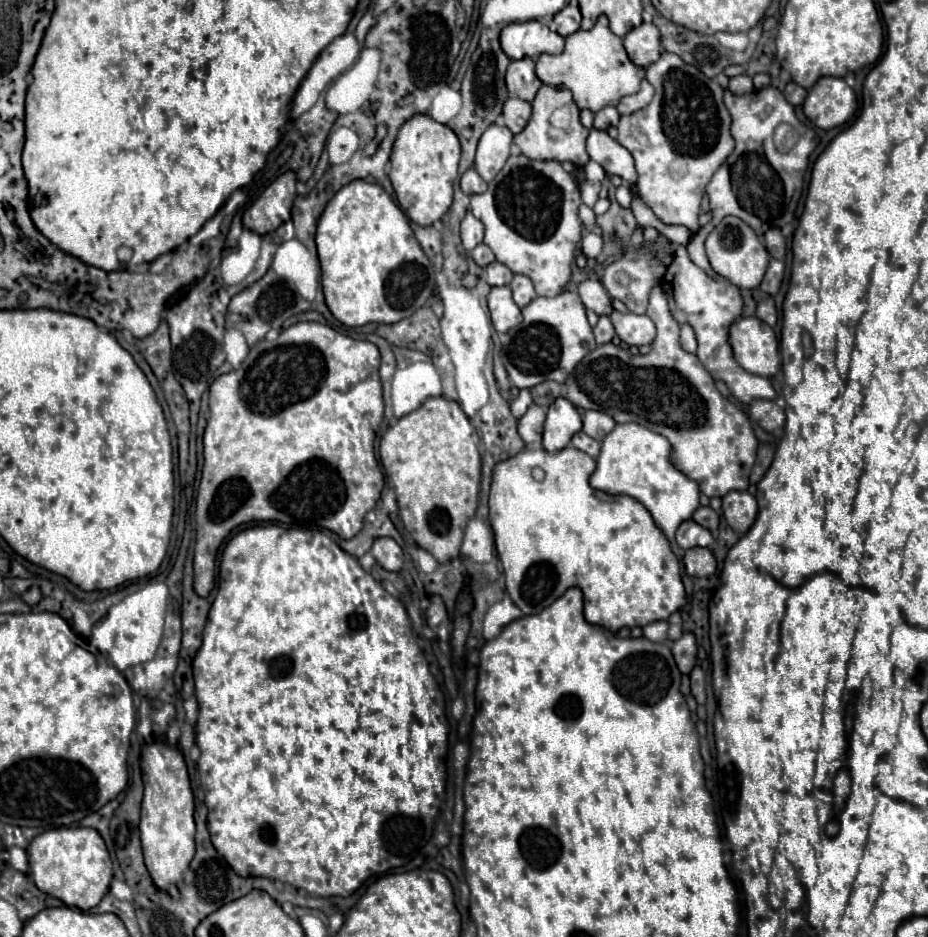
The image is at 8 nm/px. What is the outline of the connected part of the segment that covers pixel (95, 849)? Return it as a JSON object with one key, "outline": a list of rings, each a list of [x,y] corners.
{"outline":[[[80,825],[50,829],[46,833],[36,835],[30,841],[30,845],[26,847],[26,853],[28,853],[28,863],[32,863],[30,873],[34,877],[36,887],[40,891],[48,893],[50,897],[60,899],[68,907],[88,911],[88,909],[92,909],[92,907],[96,907],[100,903],[100,899],[106,895],[106,891],[110,887],[112,859],[110,859],[110,853],[108,853],[106,845],[104,845],[104,839],[100,837],[100,833],[96,829]]]}

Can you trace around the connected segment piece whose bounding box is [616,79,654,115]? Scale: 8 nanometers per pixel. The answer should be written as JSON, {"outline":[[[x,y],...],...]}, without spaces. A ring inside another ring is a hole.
{"outline":[[[644,79],[640,91],[634,93],[634,95],[624,97],[616,109],[618,109],[620,115],[630,115],[630,113],[634,113],[638,109],[644,109],[652,101],[652,95],[654,95],[654,87]]]}

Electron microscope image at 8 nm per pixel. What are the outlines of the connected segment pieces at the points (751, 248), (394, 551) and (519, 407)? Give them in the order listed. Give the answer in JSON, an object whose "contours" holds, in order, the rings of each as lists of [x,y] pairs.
{"contours":[[[[724,217],[706,237],[706,253],[710,259],[712,269],[722,275],[724,279],[728,279],[730,283],[734,283],[740,289],[754,289],[762,283],[762,277],[768,269],[768,261],[770,255],[766,253],[766,247],[762,245],[762,241],[758,239],[758,235],[754,233],[754,229],[750,229],[742,219],[738,217]]],[[[380,537],[374,541],[372,551],[370,551],[376,559],[376,563],[386,569],[386,571],[400,571],[402,563],[404,563],[404,555],[402,549],[398,547],[398,543],[390,537]]],[[[522,389],[522,391],[518,393],[518,397],[510,403],[510,409],[512,409],[514,417],[516,417],[516,419],[520,419],[520,417],[526,413],[526,409],[530,407],[530,403],[532,403],[530,391],[528,391],[528,389]]]]}

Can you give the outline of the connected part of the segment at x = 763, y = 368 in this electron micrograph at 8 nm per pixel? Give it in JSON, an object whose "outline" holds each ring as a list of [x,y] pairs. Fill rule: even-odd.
{"outline":[[[740,317],[730,327],[730,345],[736,361],[750,373],[774,377],[780,371],[778,339],[770,325],[756,317]]]}

